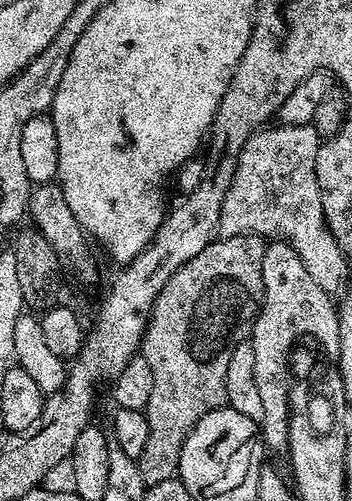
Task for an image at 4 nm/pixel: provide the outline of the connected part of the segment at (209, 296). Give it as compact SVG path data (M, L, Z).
M258 235L216 238L205 249L201 249L197 257L185 261L185 265L181 265L181 269L177 269L177 273L165 281L165 287L153 301L141 348L145 361L149 361L149 369L153 369L153 393L145 412L149 421L149 438L145 440L145 449L137 460L141 477L148 485L178 476L181 449L193 425L197 425L205 413L227 403L225 377L229 369L229 357L233 357L235 346L244 342L251 324L259 314L263 293L261 265L264 246L264 240Z

